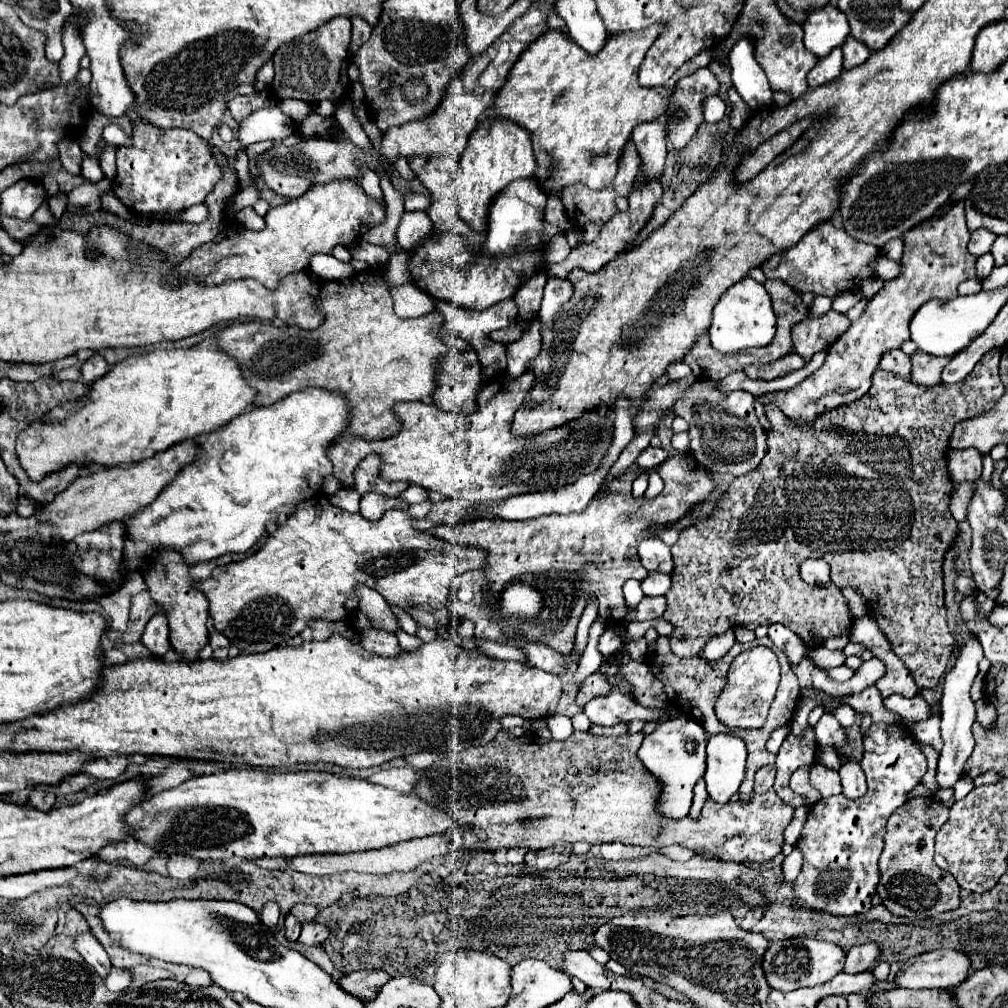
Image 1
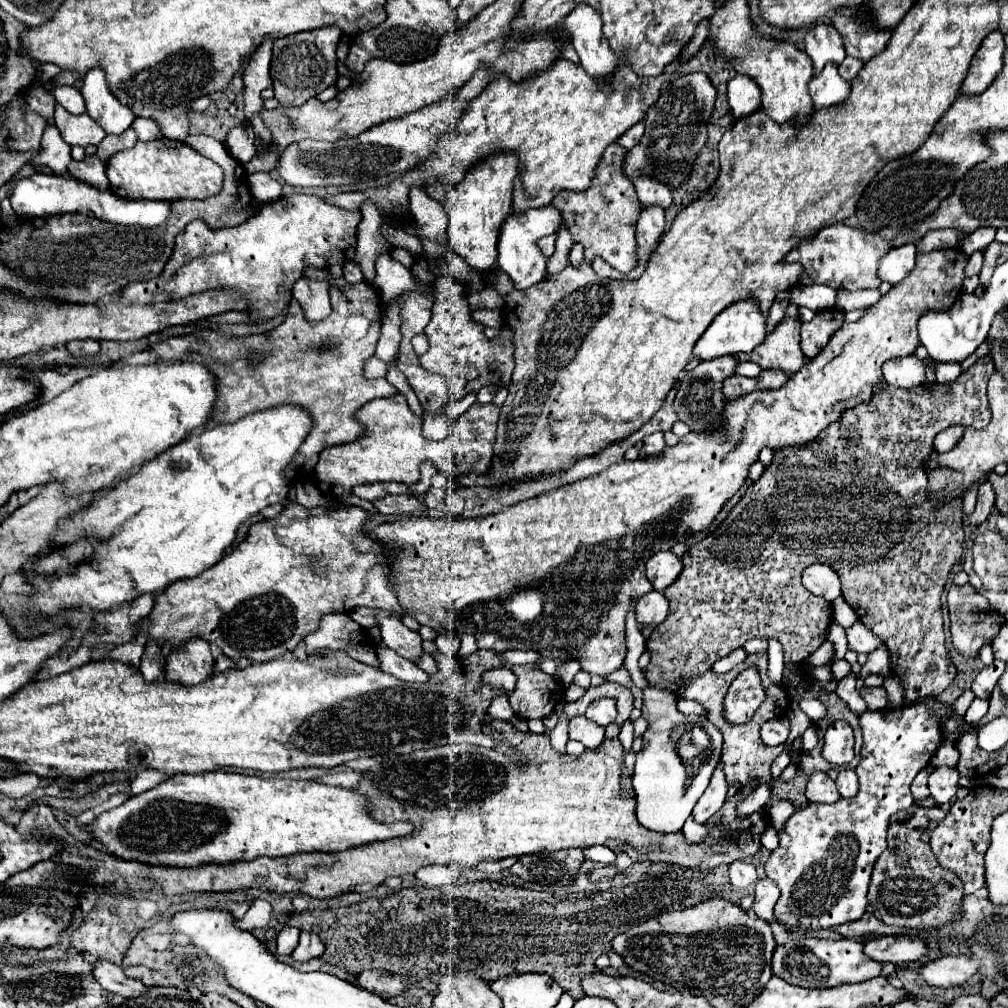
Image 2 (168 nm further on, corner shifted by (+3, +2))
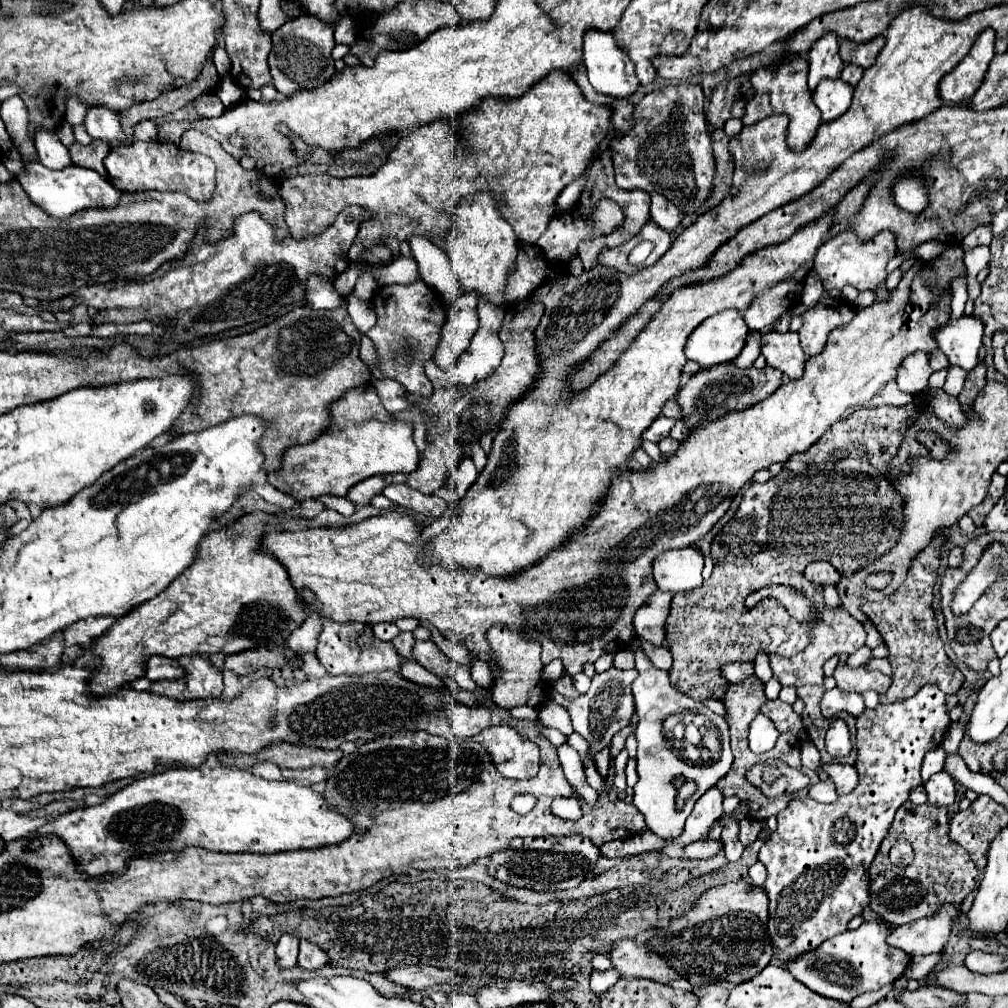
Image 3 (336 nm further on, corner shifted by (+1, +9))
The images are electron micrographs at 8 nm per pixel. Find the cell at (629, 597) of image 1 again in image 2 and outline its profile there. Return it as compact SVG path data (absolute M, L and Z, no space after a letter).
M630 720L624 722L624 726L622 726L618 738L620 738L620 742L622 742L622 746L624 747L624 755L622 758L622 761L624 761L628 752L632 750L632 722L630 722Z

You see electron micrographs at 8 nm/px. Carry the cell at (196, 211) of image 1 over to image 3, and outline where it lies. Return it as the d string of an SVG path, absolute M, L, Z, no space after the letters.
M40 161L34 163L26 163L24 171L18 175L18 183L22 185L22 189L28 193L28 197L42 207L46 213L56 215L56 217L66 217L66 215L74 215L82 209L112 209L118 207L122 191L116 191L108 179L100 177L96 171L78 167L78 165L70 165L66 169L60 171L52 171L48 167L44 167Z

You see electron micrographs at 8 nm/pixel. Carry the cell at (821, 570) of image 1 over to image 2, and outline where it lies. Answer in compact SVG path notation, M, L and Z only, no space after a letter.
M812 564L812 566L808 566L804 570L804 574L802 574L802 584L814 596L822 596L828 602L832 602L834 598L838 598L842 594L840 592L838 574L830 566L826 566L826 564Z

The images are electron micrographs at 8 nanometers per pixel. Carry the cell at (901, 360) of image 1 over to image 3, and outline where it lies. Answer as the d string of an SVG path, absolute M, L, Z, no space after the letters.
M916 351L902 361L896 381L904 393L920 393L922 389L926 389L930 375L932 369L928 365L928 353Z

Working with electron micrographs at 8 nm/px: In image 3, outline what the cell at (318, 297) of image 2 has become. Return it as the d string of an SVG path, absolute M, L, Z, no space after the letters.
M318 275L308 277L304 299L312 309L336 309L344 301L334 289L334 283L330 279L320 279Z

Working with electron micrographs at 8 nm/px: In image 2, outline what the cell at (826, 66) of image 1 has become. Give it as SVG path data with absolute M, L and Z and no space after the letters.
M834 64L824 66L824 70L810 80L810 96L814 108L830 108L842 104L850 94L850 84L840 78L838 68Z

